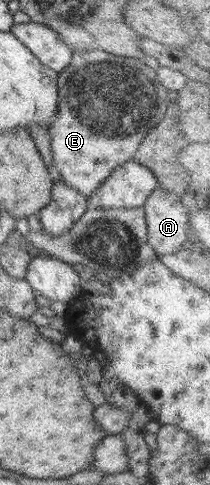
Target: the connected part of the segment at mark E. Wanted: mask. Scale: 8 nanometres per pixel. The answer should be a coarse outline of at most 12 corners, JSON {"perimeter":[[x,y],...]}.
{"perimeter":[[72,49],[48,129],[92,197],[168,115],[143,60]]}

